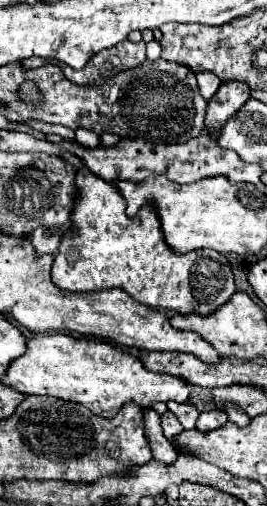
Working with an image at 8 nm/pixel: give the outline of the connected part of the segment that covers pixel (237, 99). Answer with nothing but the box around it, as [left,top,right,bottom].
[205,82,249,134]

